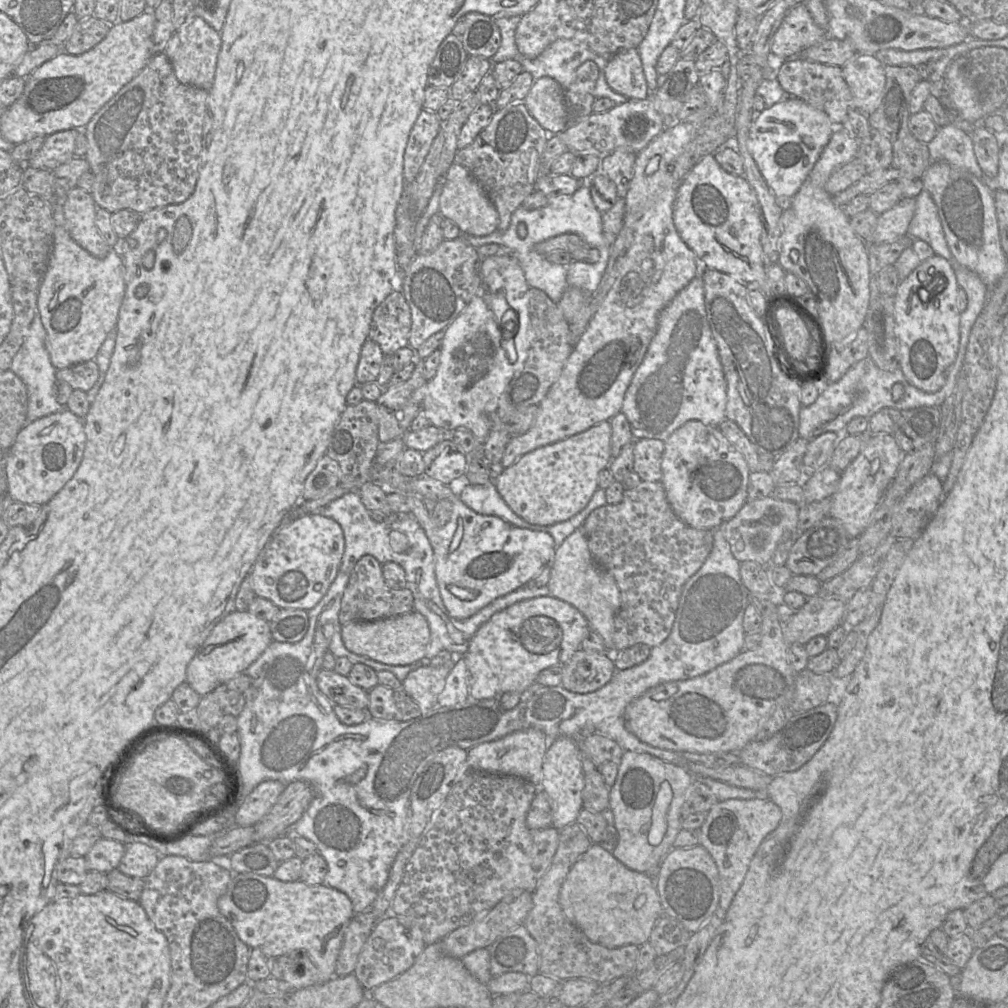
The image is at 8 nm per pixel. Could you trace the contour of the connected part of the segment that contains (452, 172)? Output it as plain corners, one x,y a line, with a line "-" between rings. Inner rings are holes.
457,163
449,167
443,178
439,212
444,219
455,222
462,234
486,236
497,231
499,218
495,206
474,176
464,166

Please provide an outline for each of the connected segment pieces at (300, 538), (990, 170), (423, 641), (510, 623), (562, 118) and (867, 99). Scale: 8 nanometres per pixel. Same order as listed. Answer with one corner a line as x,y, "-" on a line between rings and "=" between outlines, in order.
305,513
285,527
275,531
259,554
250,572
256,597
270,601
279,610
309,611
324,597
337,576
344,553
344,534
341,526
320,513
=
956,120
956,124
970,135
974,154
983,173
989,177
996,176
1000,147
994,134
983,125
983,122
979,125
973,125
=
415,610
376,621
354,621
342,625
341,638
346,649
387,665
409,665
423,661
430,641
426,618
=
550,595
523,600
495,613
479,627
463,655
469,671
469,697
483,700
505,692
527,692
537,685
542,670
569,661
589,631
587,619
577,608
=
553,78
536,80
523,102
549,135
560,134
568,126
564,90
=
857,53
842,66
842,72
856,109
866,115
874,112
881,103
886,86
883,63
874,54

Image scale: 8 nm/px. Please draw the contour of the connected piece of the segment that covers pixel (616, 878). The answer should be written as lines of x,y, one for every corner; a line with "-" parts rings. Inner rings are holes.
592,844
572,866
561,887
559,902
572,924
590,941
607,948
628,944
640,947
649,941
653,927
664,914
650,877
630,870
598,844

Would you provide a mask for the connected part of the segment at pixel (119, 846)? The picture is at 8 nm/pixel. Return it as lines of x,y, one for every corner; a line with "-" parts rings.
101,837
85,856
88,870
108,873
113,869
118,869
125,849
125,844

